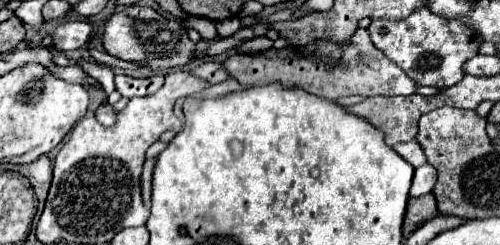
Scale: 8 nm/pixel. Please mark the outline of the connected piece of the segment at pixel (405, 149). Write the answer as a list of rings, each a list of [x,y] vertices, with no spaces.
[[[413,139],[413,141],[409,141],[409,143],[401,143],[401,145],[395,145],[393,147],[409,165],[413,165],[413,167],[421,167],[423,163],[427,163],[427,159],[425,159],[425,153],[423,153],[423,149],[421,149],[421,145]]]

